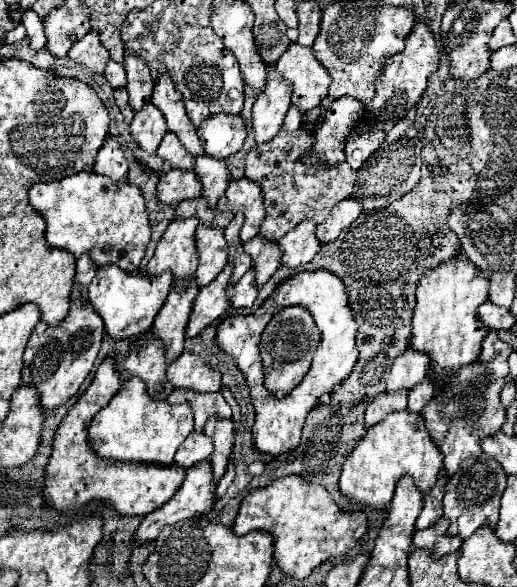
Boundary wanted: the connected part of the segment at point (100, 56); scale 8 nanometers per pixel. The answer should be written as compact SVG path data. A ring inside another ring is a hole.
M90 30L82 40L78 40L78 42L70 48L68 56L70 56L74 62L78 62L78 64L88 66L92 72L102 74L104 68L106 68L106 62L110 60L110 54L108 54L108 50L102 46L98 34L100 34L100 32Z

